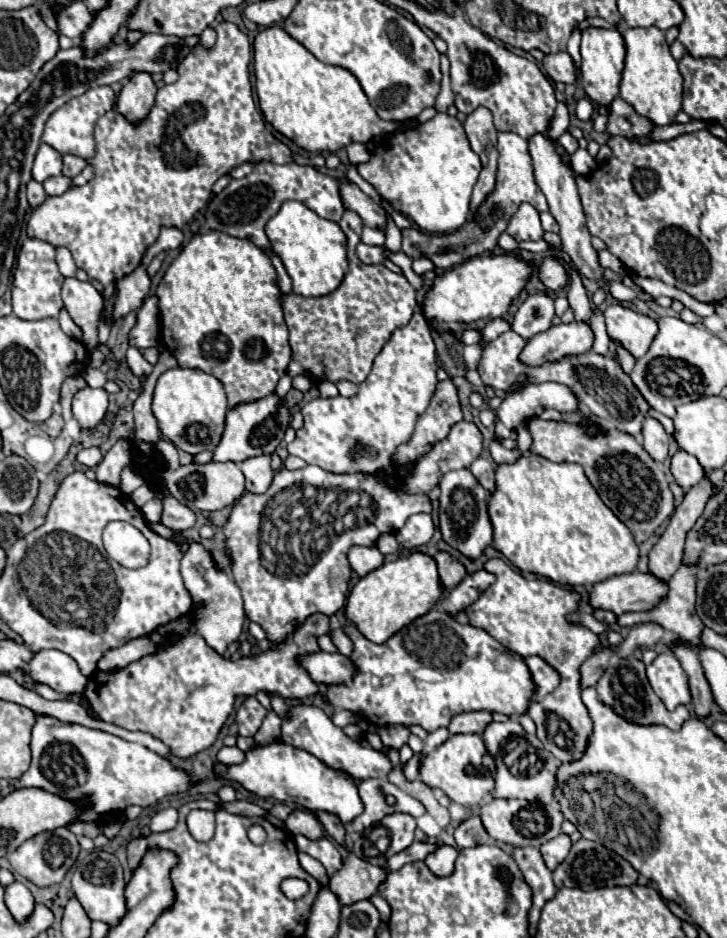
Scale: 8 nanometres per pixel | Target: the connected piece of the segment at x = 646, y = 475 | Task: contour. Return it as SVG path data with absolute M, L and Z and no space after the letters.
M538 418L528 420L528 430L534 438L534 454L540 454L552 462L576 462L584 468L602 502L614 512L616 518L626 524L636 544L648 540L656 532L656 528L660 528L664 520L674 512L674 496L668 488L666 474L634 436L624 436L624 432L608 430L608 434L588 438L578 424L544 422Z

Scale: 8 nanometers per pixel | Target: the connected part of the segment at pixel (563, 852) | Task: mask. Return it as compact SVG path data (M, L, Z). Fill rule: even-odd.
M560 834L560 836L552 838L552 840L548 840L546 844L542 844L542 846L540 846L540 852L542 852L542 856L544 856L546 866L548 866L550 870L554 870L560 862L564 862L564 858L566 858L568 852L570 852L570 848L572 848L570 836Z

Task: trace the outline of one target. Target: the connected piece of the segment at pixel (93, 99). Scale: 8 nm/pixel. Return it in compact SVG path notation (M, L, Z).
M110 86L90 88L82 96L76 96L72 100L68 100L62 108L58 108L48 118L48 122L44 126L42 142L48 142L48 146L54 146L60 154L74 154L74 156L80 156L84 160L90 158L92 152L94 152L94 140L92 140L94 124L100 116L104 116L108 110L114 108L114 102L116 102L116 96L114 96Z

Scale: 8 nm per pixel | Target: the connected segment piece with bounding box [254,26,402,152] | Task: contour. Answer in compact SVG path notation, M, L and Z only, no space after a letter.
M270 26L256 36L254 74L264 118L280 134L308 152L336 152L352 140L366 144L374 136L390 137L402 127L376 116L360 82L350 70L320 62L280 26Z

